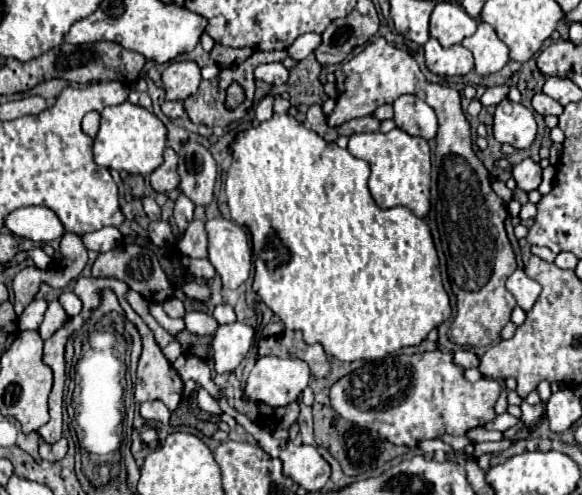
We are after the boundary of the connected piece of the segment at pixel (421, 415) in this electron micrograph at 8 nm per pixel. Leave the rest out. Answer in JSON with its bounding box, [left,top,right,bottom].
[330,350,500,448]

